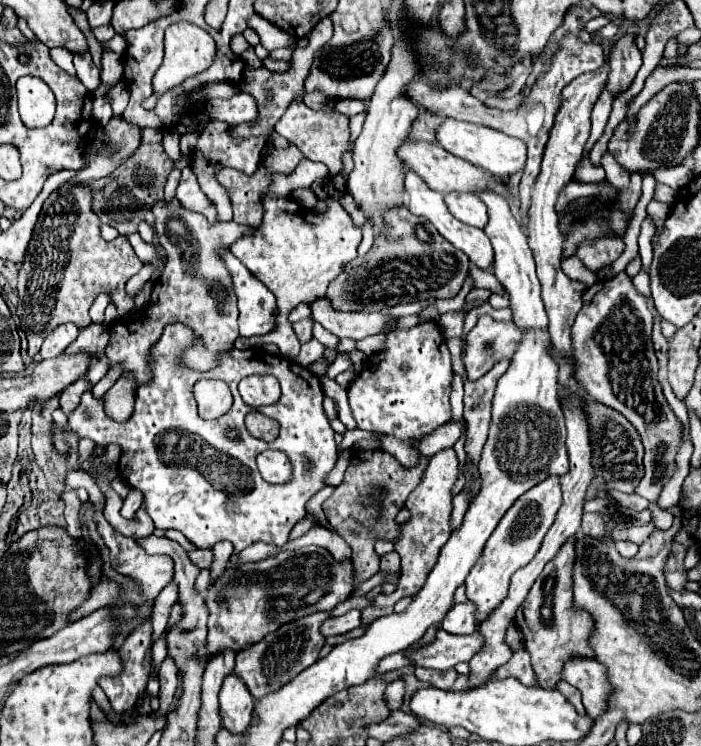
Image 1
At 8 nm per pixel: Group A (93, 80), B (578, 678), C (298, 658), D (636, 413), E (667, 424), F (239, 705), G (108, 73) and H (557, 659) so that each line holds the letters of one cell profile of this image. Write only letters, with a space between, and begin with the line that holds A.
A
B
C
D E
F
G
H

